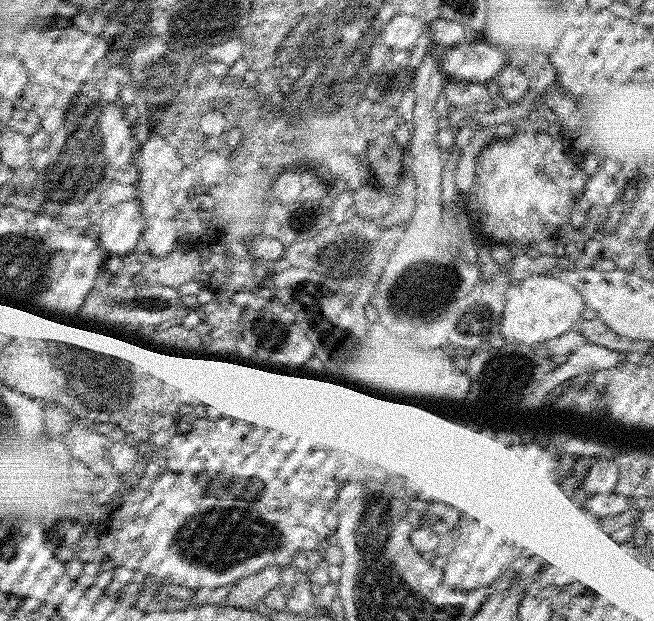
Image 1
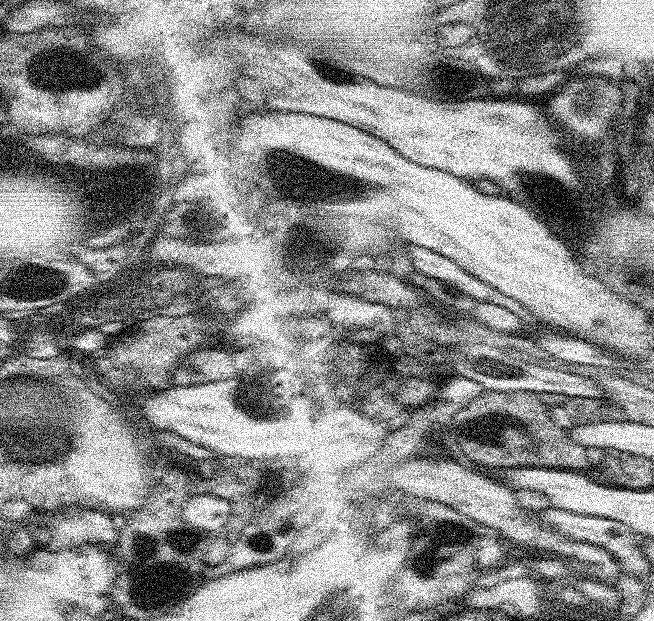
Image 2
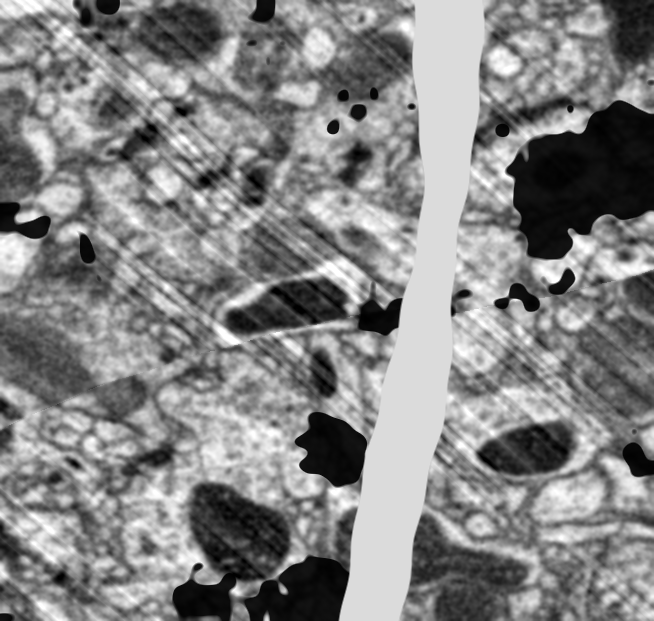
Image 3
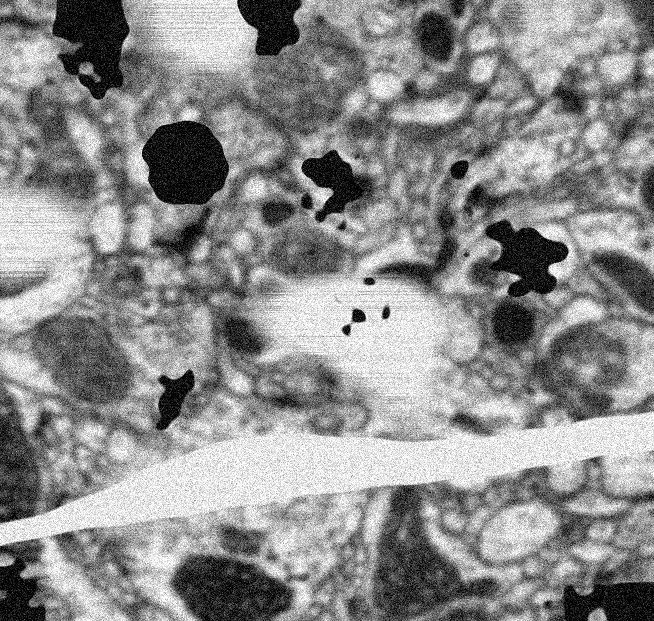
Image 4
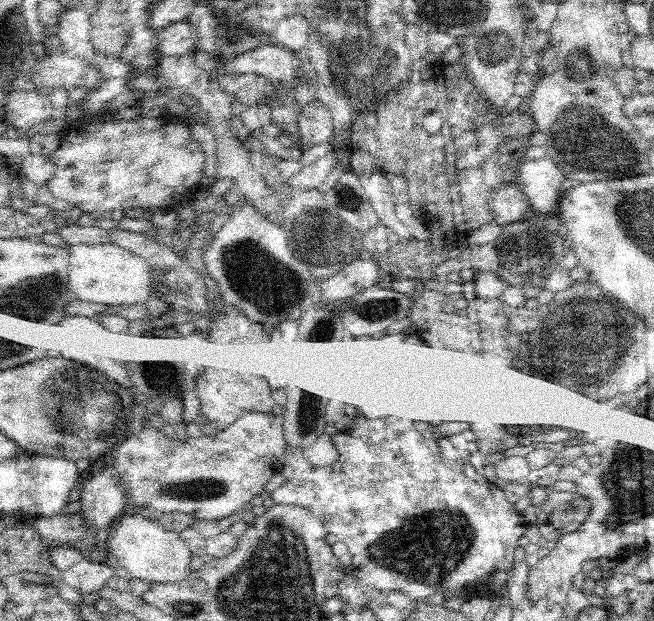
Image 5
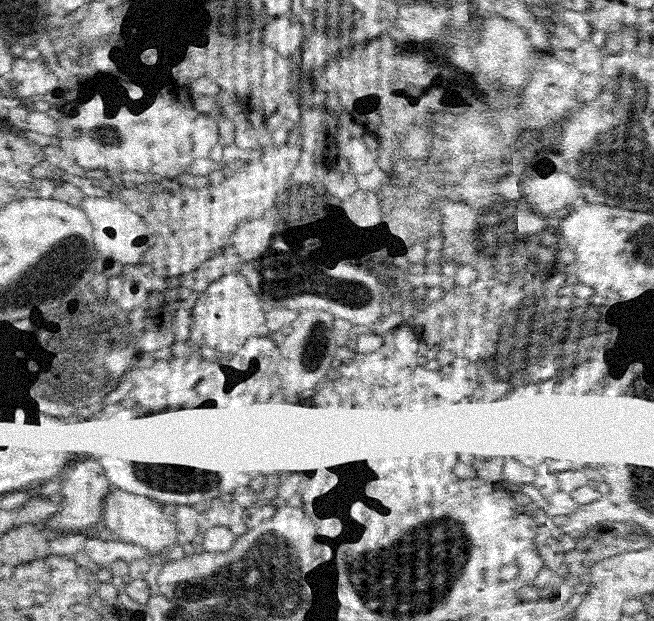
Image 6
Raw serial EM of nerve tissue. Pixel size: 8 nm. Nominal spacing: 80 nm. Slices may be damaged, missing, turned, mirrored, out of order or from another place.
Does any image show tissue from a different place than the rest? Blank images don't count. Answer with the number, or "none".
2

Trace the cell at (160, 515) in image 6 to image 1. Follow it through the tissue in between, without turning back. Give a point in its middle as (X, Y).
(485, 553)

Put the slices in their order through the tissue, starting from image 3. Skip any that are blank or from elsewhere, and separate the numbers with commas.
3, 6, 5, 4, 1

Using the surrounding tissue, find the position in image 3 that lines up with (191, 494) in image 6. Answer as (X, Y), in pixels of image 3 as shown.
(507, 476)

